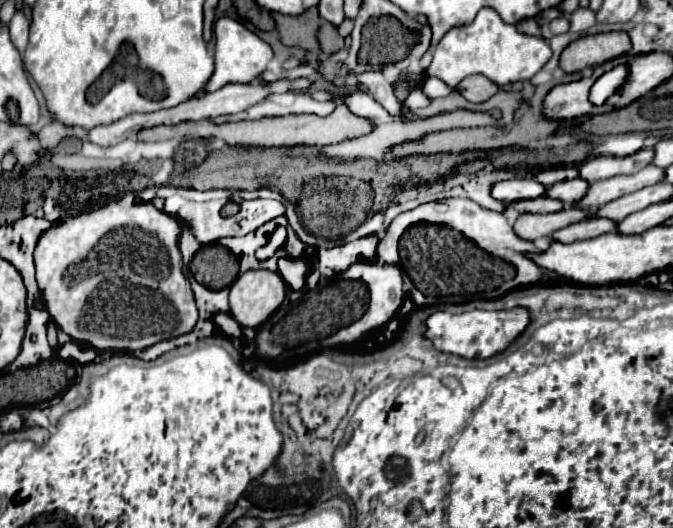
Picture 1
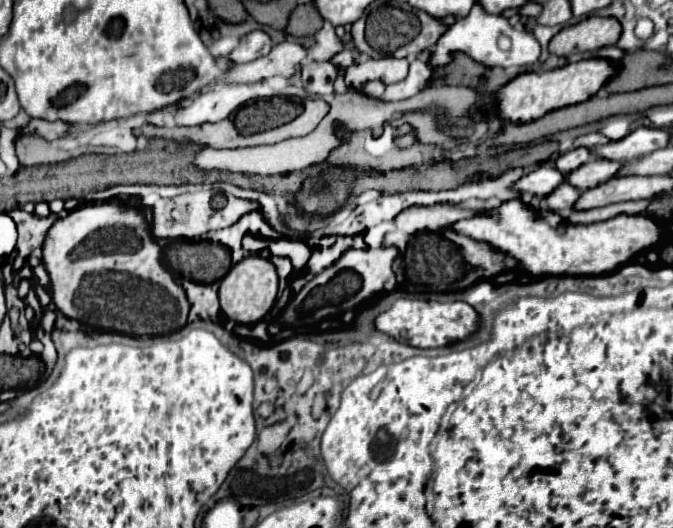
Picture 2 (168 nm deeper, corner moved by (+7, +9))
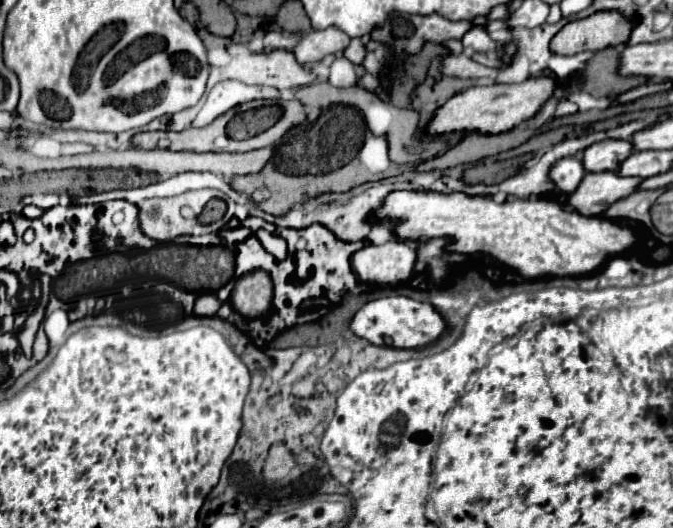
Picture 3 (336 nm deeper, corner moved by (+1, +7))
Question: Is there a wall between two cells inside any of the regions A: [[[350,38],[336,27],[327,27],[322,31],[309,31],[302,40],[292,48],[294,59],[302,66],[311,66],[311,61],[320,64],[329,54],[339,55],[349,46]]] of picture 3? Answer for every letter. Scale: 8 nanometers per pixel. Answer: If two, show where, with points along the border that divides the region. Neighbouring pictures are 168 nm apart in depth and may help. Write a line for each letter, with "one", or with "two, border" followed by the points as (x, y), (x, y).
A: one

